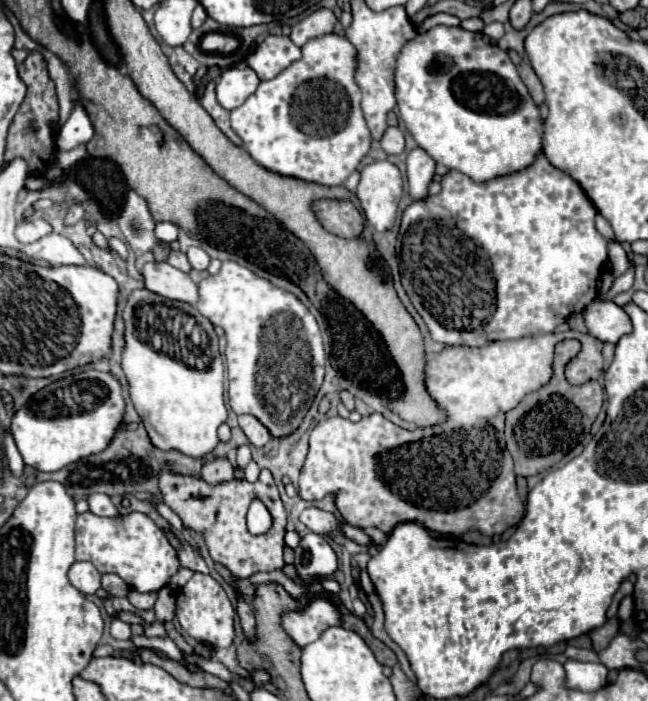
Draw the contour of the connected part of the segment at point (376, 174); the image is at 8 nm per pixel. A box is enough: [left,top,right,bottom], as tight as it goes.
[356,160,402,232]

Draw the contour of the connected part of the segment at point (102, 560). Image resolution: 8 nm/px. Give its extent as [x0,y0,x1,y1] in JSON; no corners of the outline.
[76,512,180,592]

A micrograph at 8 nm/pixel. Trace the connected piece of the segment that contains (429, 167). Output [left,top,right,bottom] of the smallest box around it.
[408,148,436,200]

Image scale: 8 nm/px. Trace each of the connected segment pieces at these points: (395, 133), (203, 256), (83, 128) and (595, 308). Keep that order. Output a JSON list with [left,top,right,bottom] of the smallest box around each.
[[380,128,404,154],[186,248,210,270],[58,102,94,150],[584,300,630,344]]

